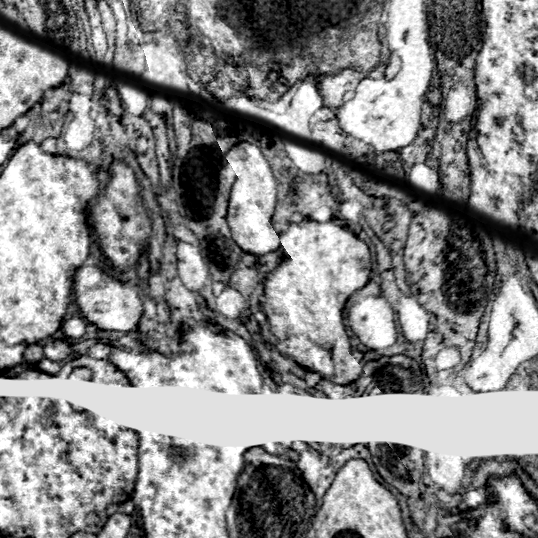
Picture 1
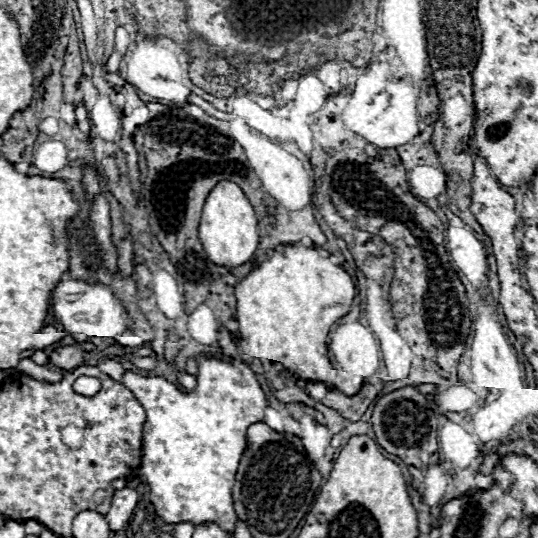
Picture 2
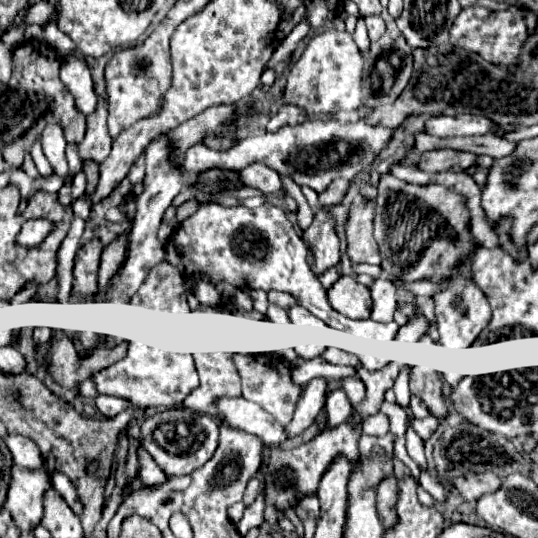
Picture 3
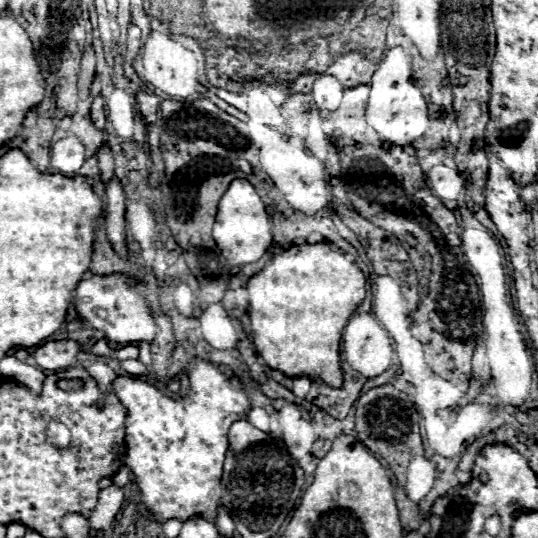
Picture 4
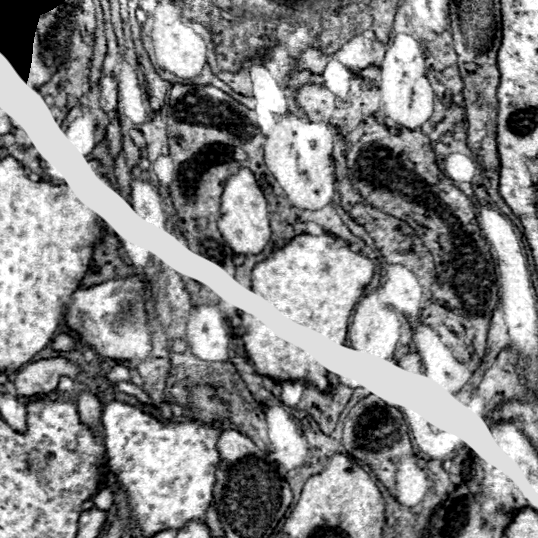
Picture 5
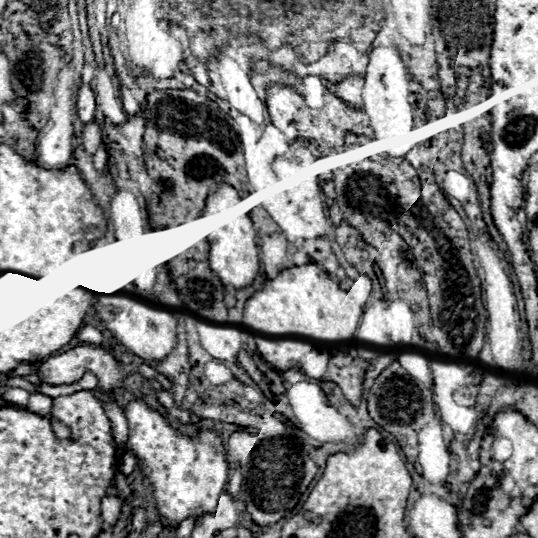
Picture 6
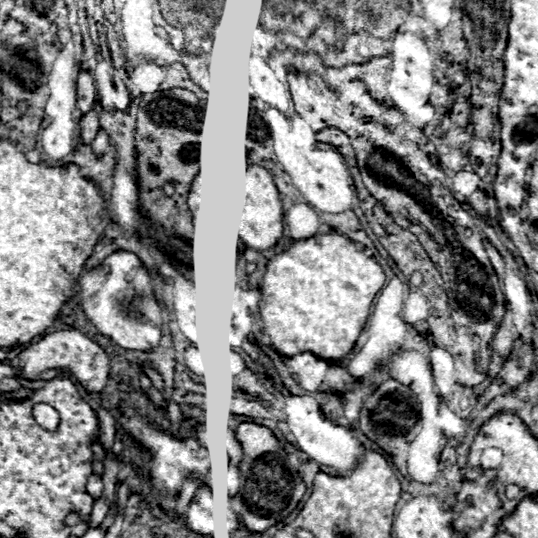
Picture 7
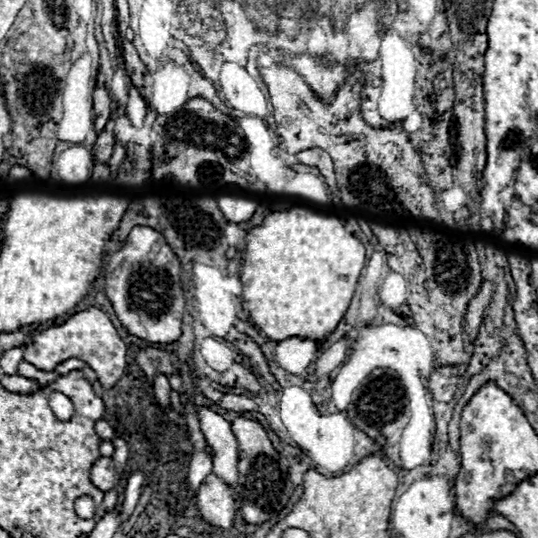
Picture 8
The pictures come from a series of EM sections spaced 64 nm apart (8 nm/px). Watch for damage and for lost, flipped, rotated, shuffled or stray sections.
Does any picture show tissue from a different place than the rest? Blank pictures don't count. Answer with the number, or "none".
3

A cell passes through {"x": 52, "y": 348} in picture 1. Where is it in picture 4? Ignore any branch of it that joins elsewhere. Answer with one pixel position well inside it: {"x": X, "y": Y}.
{"x": 54, "y": 355}

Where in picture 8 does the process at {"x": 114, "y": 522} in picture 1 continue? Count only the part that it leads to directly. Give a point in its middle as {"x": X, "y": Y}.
{"x": 103, "y": 474}

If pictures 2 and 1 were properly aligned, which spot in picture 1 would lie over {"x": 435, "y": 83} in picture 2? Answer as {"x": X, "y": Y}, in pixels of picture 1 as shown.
{"x": 438, "y": 75}

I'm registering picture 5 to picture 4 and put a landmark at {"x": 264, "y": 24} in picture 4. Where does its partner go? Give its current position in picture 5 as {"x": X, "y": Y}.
{"x": 273, "y": 12}

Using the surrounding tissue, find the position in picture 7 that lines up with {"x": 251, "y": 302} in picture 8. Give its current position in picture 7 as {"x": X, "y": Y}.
{"x": 266, "y": 317}

